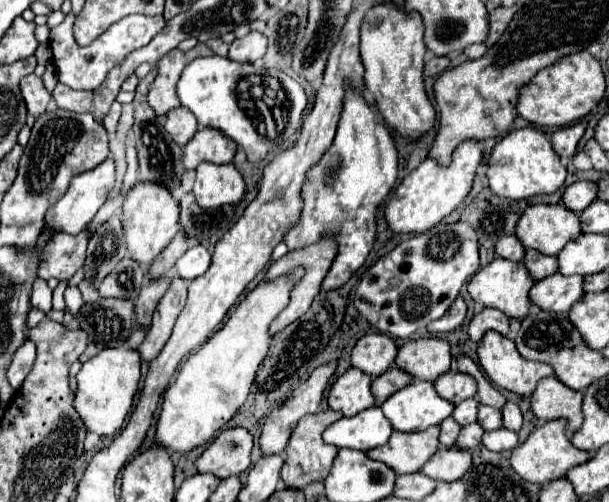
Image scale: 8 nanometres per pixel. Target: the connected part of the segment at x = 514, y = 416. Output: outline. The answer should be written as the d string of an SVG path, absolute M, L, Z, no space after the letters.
M506 402L504 408L502 408L502 422L504 422L504 428L508 430L514 430L518 432L522 428L522 412L520 408L514 404L514 402Z

